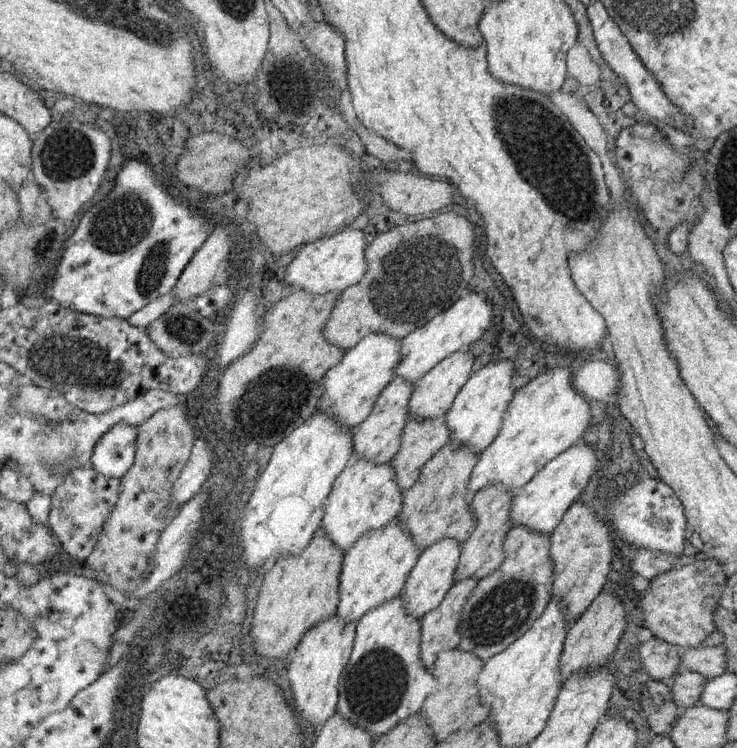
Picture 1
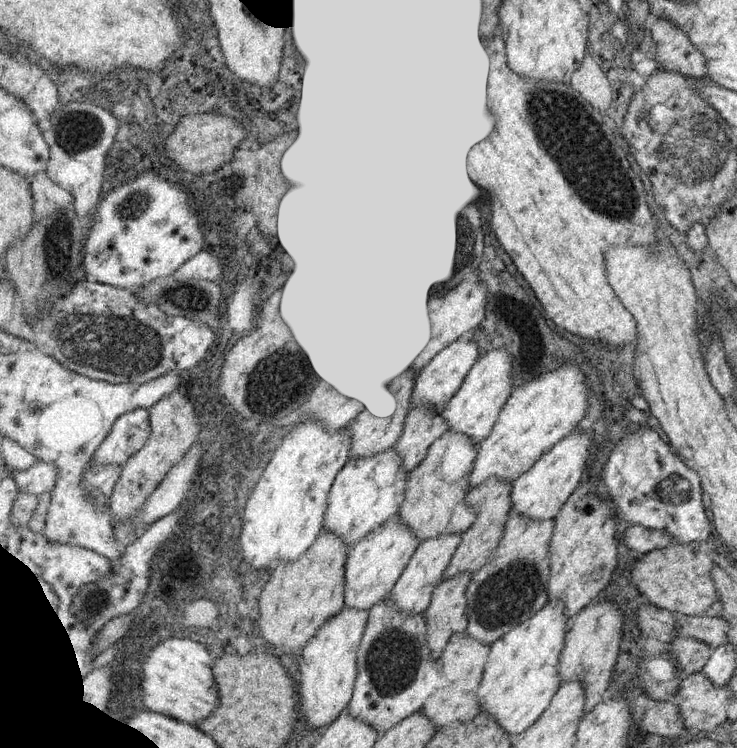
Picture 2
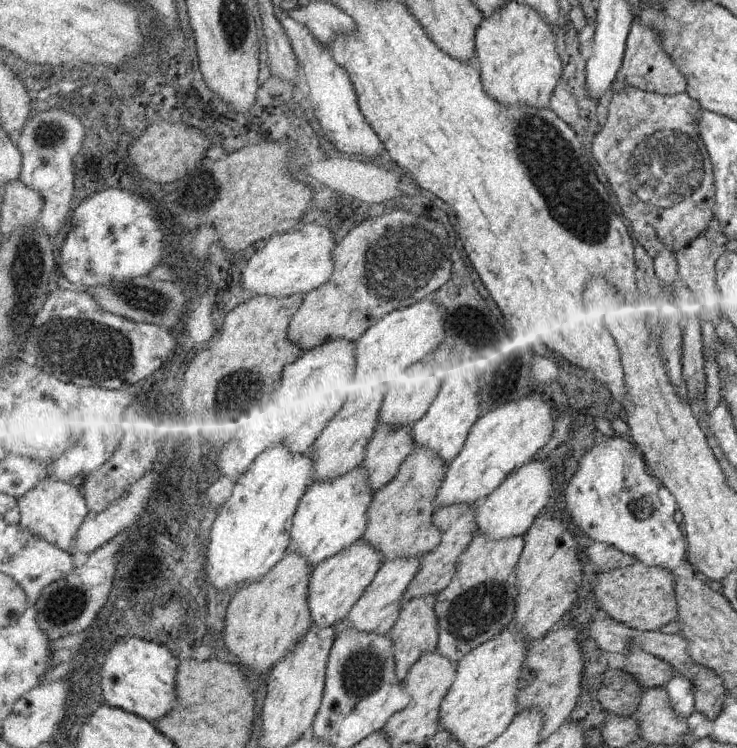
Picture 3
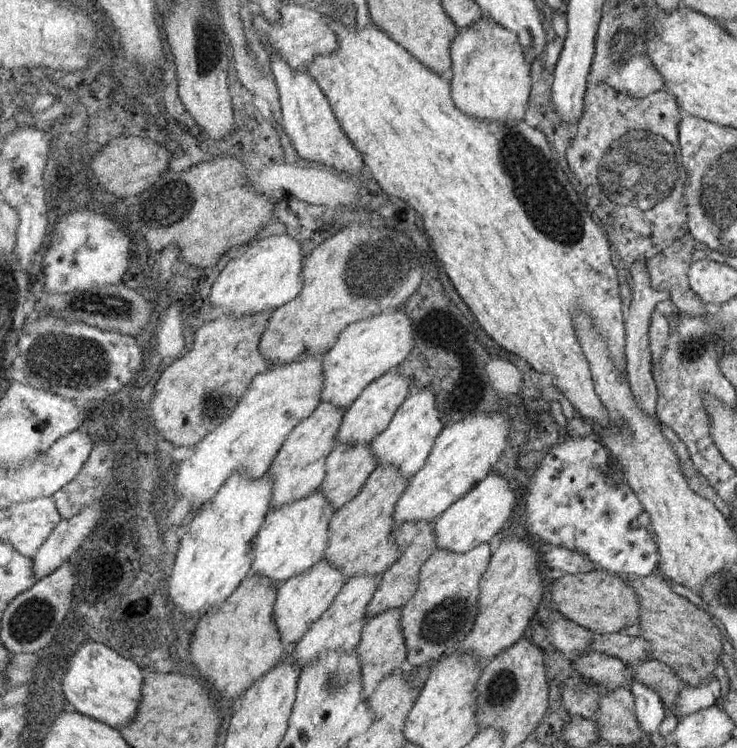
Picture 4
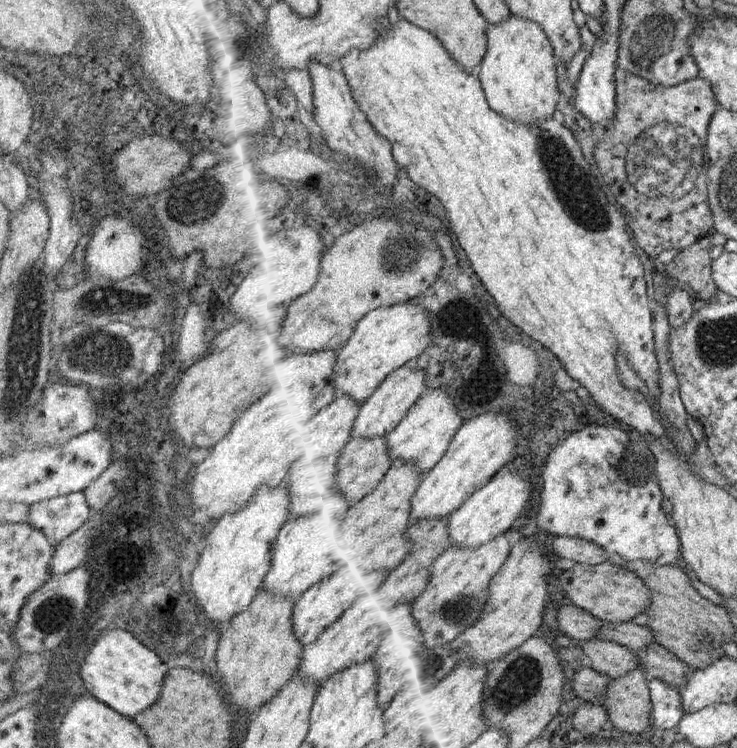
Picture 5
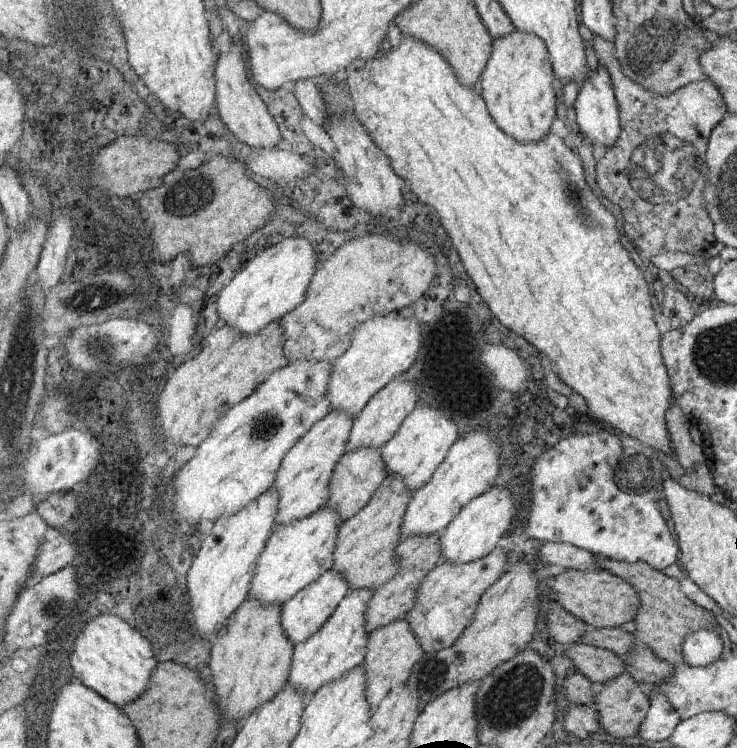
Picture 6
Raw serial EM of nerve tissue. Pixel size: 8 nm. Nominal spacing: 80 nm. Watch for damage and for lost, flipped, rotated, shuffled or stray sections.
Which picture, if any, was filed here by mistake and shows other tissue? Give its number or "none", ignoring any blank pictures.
none

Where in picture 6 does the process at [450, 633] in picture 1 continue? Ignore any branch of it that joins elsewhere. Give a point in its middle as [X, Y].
[394, 650]

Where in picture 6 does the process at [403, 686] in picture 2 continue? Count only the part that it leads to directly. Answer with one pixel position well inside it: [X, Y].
[338, 717]

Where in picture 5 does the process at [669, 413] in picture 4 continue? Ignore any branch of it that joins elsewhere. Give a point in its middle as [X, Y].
[717, 357]

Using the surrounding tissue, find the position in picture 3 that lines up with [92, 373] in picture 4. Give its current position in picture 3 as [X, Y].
[115, 362]

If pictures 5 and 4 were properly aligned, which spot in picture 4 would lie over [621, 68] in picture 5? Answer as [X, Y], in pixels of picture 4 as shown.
[591, 78]

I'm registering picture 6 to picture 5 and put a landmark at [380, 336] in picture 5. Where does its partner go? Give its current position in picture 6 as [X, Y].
[382, 342]

